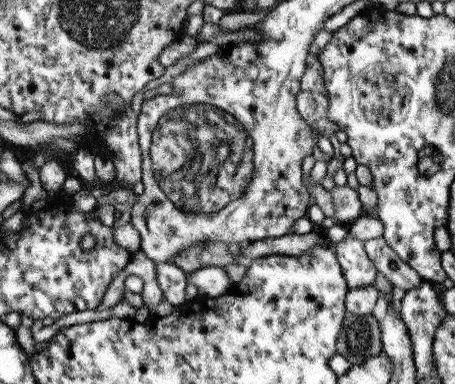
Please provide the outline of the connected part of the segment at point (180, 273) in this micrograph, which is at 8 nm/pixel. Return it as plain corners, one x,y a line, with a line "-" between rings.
170,261
156,264
156,281
164,294
164,300
170,305
184,305
187,275
182,268
176,267

